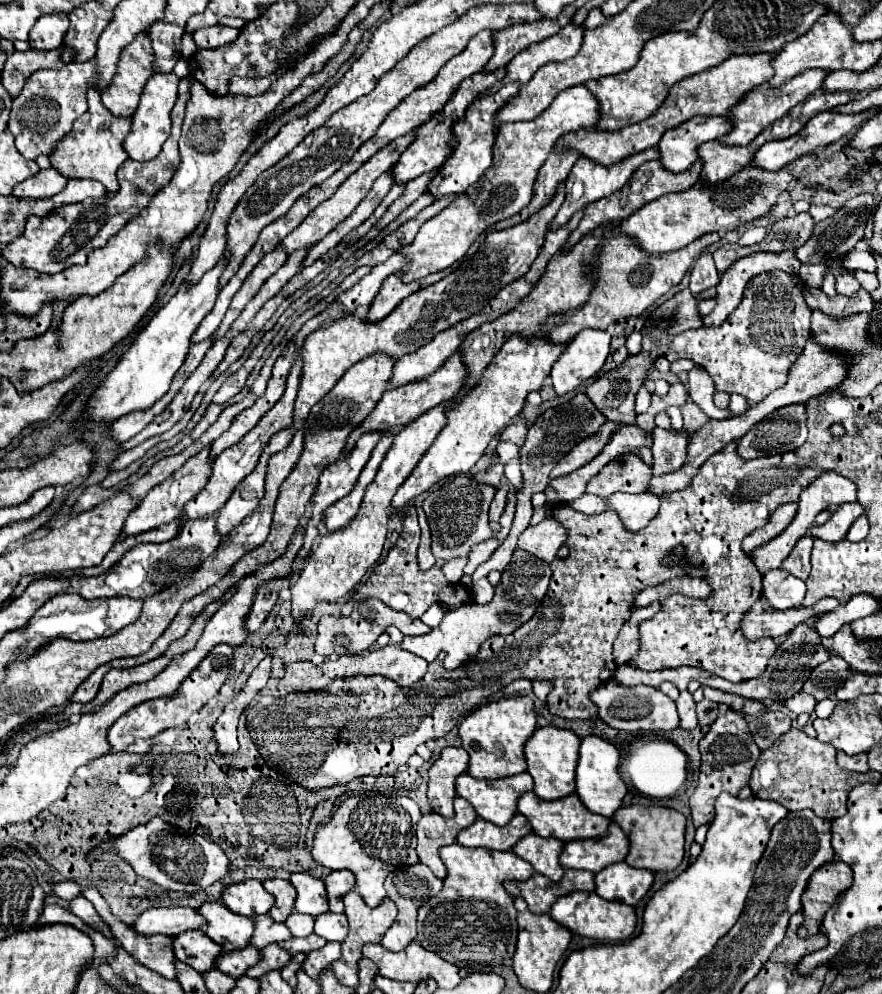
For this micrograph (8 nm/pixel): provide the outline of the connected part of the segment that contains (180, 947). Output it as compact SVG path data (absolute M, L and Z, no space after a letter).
M187 930L171 938L171 948L177 960L189 964L197 972L207 972L213 968L213 958L221 954L221 946L213 942L203 930Z

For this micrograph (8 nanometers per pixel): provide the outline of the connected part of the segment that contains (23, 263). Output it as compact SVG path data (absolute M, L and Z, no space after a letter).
M183 78L179 82L179 96L177 102L171 110L171 122L173 122L173 132L163 144L161 154L151 160L151 162L125 162L125 166L119 170L119 192L111 194L111 202L81 202L81 204L67 204L59 206L47 216L29 216L25 224L25 232L9 242L1 252L3 256L17 268L33 268L37 272L47 272L47 274L57 274L69 266L75 264L85 264L87 254L93 252L95 248L101 248L107 244L111 236L115 236L129 218L137 216L147 202L157 194L175 174L181 156L177 148L177 140L181 134L181 118L185 114L185 102L189 100L189 82Z

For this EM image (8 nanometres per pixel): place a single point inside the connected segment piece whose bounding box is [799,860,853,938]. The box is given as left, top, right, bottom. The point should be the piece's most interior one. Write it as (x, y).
(829, 880)

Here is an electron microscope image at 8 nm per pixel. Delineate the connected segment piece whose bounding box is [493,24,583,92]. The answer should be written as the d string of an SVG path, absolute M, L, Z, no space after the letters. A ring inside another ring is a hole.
M567 24L559 34L525 48L507 64L507 76L503 82L499 82L493 88L493 92L507 82L527 84L533 78L533 74L547 62L561 62L575 56L577 50L581 48L581 38L583 38L583 28L575 28L573 24Z

